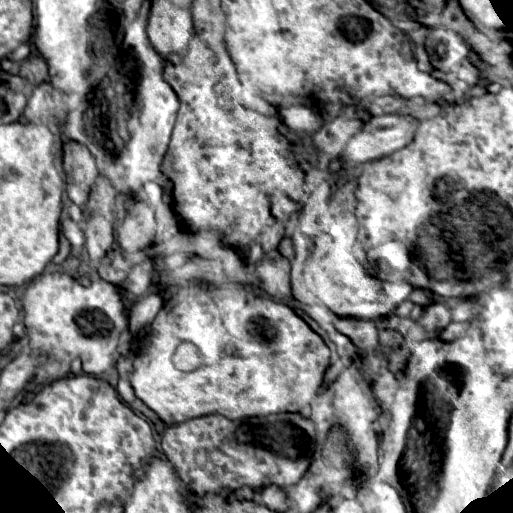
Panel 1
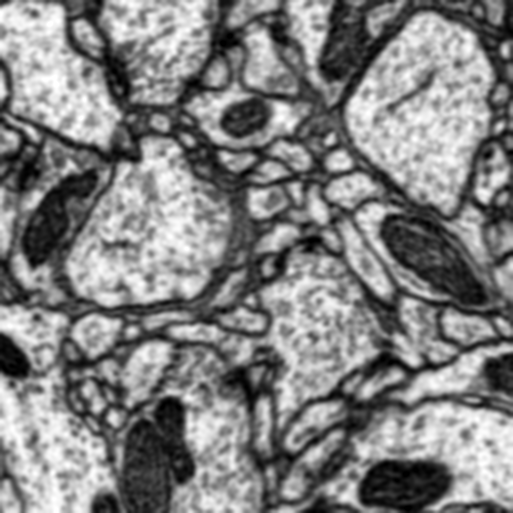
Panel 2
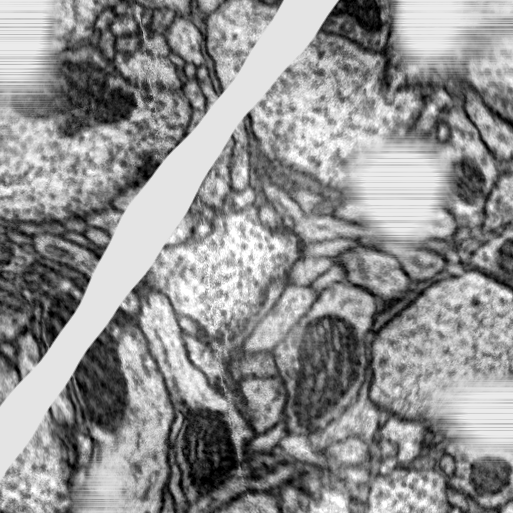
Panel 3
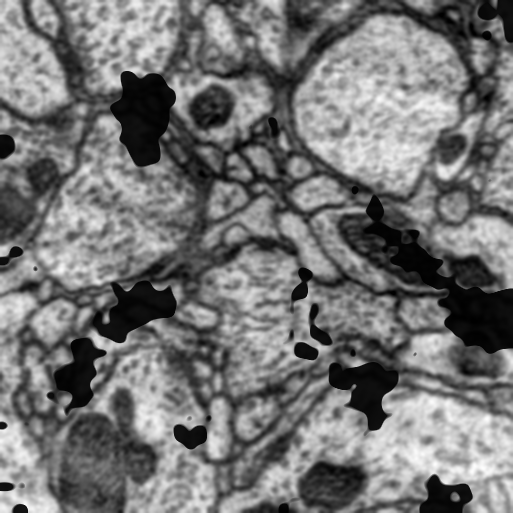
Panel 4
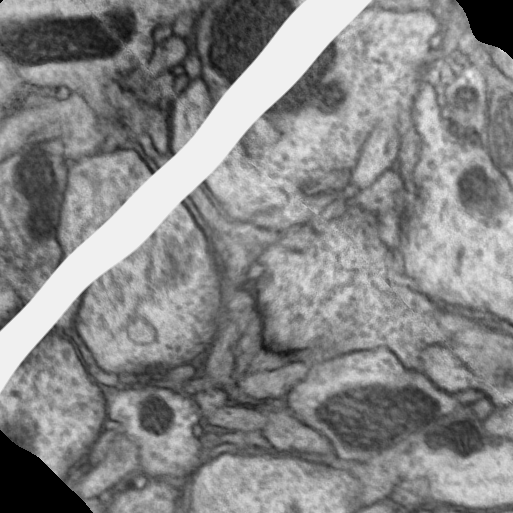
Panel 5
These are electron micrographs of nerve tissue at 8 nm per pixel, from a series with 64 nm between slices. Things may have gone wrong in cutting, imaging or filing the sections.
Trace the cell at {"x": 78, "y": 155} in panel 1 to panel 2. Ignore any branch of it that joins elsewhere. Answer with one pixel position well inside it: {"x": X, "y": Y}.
{"x": 347, "y": 191}

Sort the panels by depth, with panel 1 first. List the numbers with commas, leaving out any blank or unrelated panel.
1, 5, 4, 2, 3

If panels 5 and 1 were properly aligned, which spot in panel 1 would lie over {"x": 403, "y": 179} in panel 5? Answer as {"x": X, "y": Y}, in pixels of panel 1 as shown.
{"x": 352, "y": 106}

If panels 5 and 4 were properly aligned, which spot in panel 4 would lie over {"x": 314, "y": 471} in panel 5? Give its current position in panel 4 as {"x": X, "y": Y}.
{"x": 372, "y": 173}

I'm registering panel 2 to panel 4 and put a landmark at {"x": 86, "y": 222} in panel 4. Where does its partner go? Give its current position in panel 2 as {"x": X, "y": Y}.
{"x": 121, "y": 236}

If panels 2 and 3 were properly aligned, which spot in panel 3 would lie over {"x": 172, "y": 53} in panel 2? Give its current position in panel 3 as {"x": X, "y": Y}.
{"x": 503, "y": 90}

